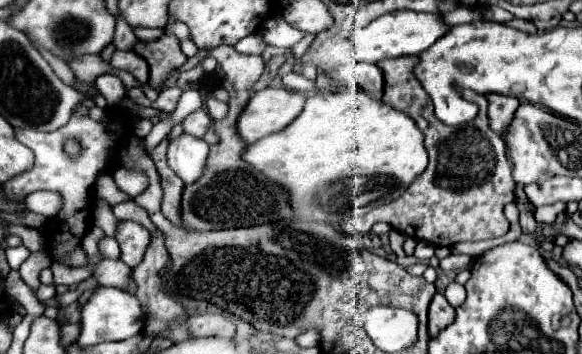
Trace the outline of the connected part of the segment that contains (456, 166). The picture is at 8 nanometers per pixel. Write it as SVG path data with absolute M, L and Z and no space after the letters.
M397 57L383 59L375 65L381 69L385 79L383 103L413 117L415 125L425 137L429 165L399 199L375 207L351 223L339 221L341 229L349 235L365 235L377 221L385 221L407 237L423 239L437 247L451 247L459 241L483 241L505 235L509 231L509 221L503 215L503 207L513 201L515 181L511 175L511 163L507 159L505 143L497 133L489 129L485 115L485 95L469 95L479 105L479 113L473 121L449 127L437 121L429 95L413 77L411 69L415 63L417 57Z

